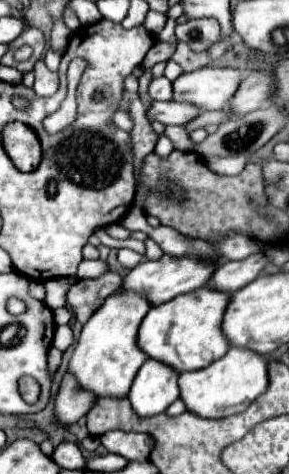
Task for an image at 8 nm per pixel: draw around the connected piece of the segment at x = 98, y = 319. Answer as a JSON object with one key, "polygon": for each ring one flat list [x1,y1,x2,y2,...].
{"polygon":[[135,294,109,296,99,310,93,312,89,322,83,326,79,342,69,360,69,374,75,376,81,388,93,392,97,398,125,398,131,382,147,356,137,348,137,328,151,306,147,300]]}

